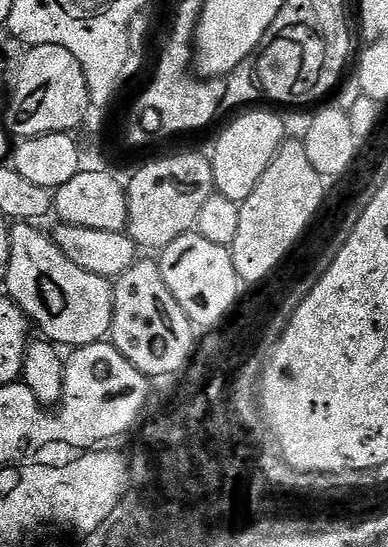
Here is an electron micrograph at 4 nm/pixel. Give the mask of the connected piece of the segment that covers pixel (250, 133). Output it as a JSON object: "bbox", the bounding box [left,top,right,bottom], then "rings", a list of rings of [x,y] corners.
{"bbox":[210,109,286,204],"rings":[[[260,109],[237,114],[240,116],[217,137],[210,154],[215,194],[230,197],[230,201],[238,204],[254,193],[254,185],[262,181],[262,173],[266,173],[270,161],[274,161],[278,149],[286,141],[283,121],[272,111],[256,110]]]}

